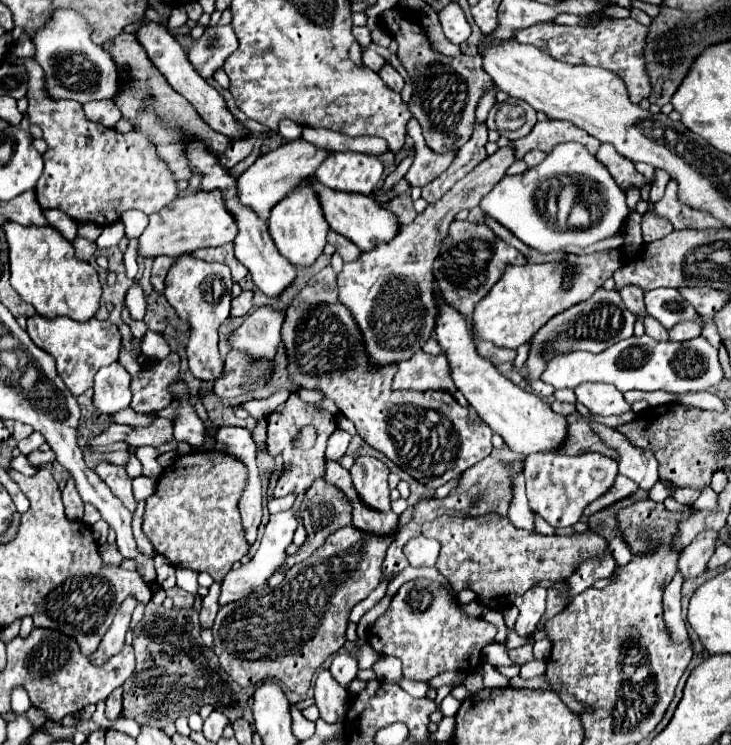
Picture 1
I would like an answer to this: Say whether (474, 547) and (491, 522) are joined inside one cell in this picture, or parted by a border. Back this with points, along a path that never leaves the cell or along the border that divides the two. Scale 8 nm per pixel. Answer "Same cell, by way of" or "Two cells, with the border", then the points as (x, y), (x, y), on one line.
Same cell, by way of (474, 546)

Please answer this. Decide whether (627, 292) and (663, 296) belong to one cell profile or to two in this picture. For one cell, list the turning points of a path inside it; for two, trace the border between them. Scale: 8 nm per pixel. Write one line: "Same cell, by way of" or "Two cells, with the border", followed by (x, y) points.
Two cells, with the border (645, 292), (644, 303), (647, 316)

